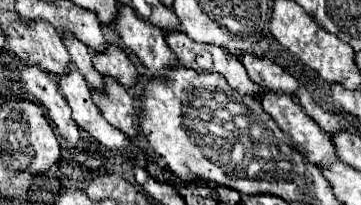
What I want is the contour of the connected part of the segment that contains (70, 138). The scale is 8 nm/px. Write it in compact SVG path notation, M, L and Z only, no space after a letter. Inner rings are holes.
M20 67L20 77L26 87L26 91L36 97L36 101L46 109L48 119L56 127L58 135L64 137L68 149L76 149L80 141L80 131L70 117L70 107L66 105L66 99L60 95L58 85L44 75L38 67Z

